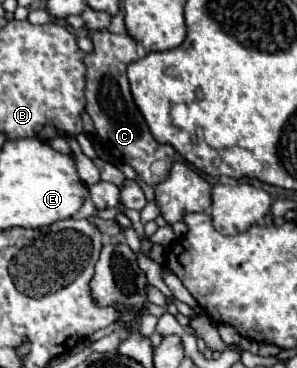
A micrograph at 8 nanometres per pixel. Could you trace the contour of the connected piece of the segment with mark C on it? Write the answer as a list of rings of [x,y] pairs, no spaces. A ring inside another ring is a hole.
[[[99,30],[93,34],[93,54],[85,56],[87,64],[87,86],[85,86],[85,112],[91,116],[101,146],[121,164],[129,164],[137,176],[147,184],[159,184],[161,178],[151,174],[151,164],[159,158],[163,158],[161,144],[155,142],[151,136],[145,118],[141,116],[139,108],[133,102],[133,96],[129,92],[127,82],[127,64],[135,62],[137,56],[137,44],[129,34],[113,34],[109,30]]]

